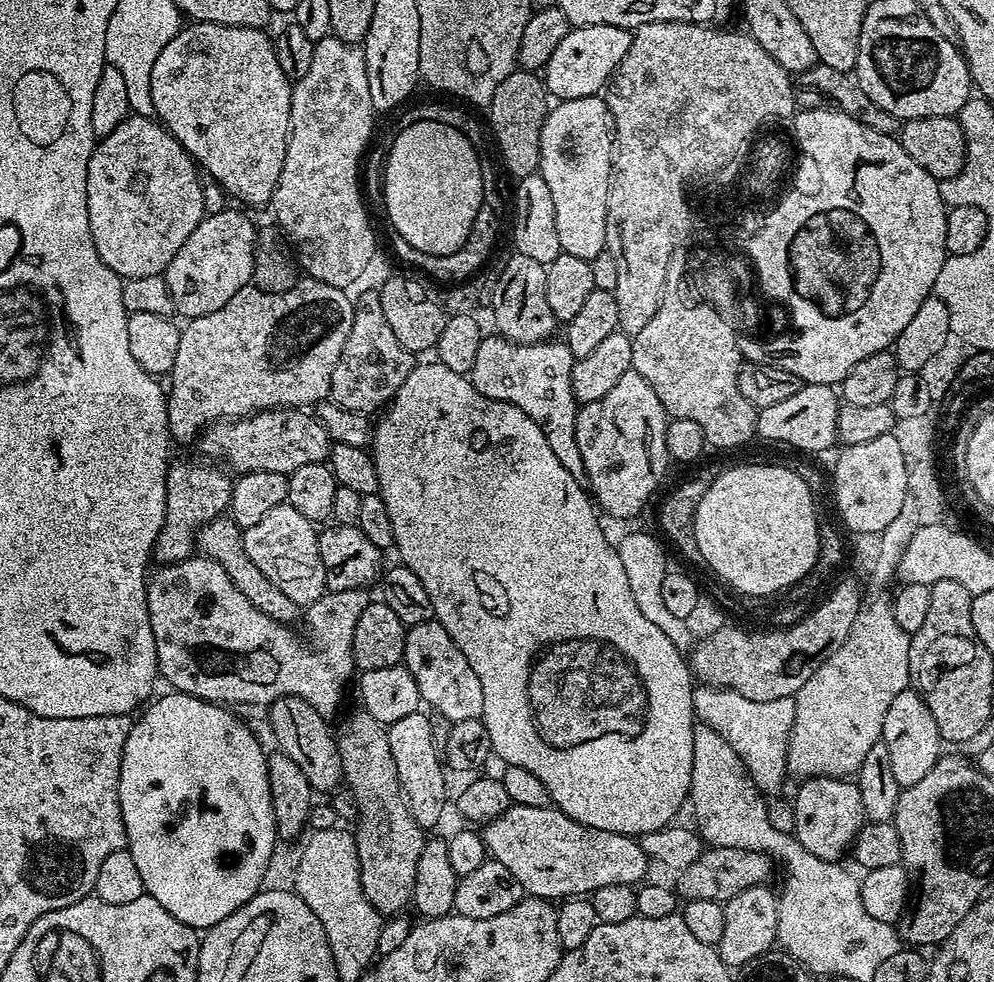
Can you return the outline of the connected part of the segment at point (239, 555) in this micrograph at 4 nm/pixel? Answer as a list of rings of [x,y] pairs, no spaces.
[[[223,516],[207,524],[197,537],[197,545],[203,555],[207,556],[208,559],[218,561],[223,566],[223,569],[229,574],[231,581],[234,582],[234,586],[237,586],[238,590],[246,598],[250,599],[251,604],[256,606],[258,610],[261,610],[262,613],[267,614],[269,618],[278,621],[282,625],[290,626],[294,624],[294,621],[297,620],[300,612],[302,612],[301,605],[291,601],[250,560],[250,556],[246,554],[244,546],[243,531],[231,520],[231,517]]]

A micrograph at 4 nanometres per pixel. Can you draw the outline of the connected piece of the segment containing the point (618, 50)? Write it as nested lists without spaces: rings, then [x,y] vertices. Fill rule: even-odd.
[[[609,24],[573,27],[566,34],[566,38],[562,38],[558,50],[554,50],[547,68],[543,69],[542,79],[549,93],[557,101],[597,95],[611,81],[612,74],[622,62],[622,58],[626,58],[626,50],[630,50],[631,41],[632,32],[627,28]]]

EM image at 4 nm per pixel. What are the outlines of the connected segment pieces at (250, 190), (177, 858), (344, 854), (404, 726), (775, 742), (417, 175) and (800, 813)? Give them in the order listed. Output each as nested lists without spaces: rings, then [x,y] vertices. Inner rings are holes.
[[[192,22],[181,27],[178,35],[170,38],[170,42],[166,42],[162,54],[158,54],[158,62],[154,62],[154,71],[150,74],[150,98],[154,102],[154,110],[160,123],[176,137],[177,142],[192,155],[193,160],[205,173],[208,171],[230,195],[237,196],[238,199],[245,200],[248,204],[267,205],[278,186],[278,174],[282,174],[282,162],[286,158],[286,146],[288,145],[293,87],[293,81],[288,80],[286,74],[282,74],[282,66],[278,66],[278,58],[274,54],[272,41],[267,31],[258,28],[226,26],[225,24]]]
[[[172,690],[169,693],[169,696],[164,696],[161,700],[153,699],[143,709],[144,717],[133,723],[130,738],[126,738],[122,766],[120,767],[120,781],[118,782],[122,822],[126,826],[128,835],[126,847],[128,853],[134,858],[135,864],[138,865],[138,871],[142,874],[145,893],[153,896],[158,902],[162,902],[162,906],[166,906],[166,910],[170,910],[170,914],[174,914],[174,918],[178,918],[178,922],[186,922],[186,926],[197,930],[207,930],[218,922],[222,922],[222,918],[234,914],[234,910],[238,910],[246,902],[250,902],[250,898],[254,898],[256,893],[261,891],[263,884],[260,883],[263,882],[264,875],[268,872],[272,851],[275,850],[276,844],[278,845],[274,806],[270,794],[270,778],[268,777],[268,756],[262,750],[258,738],[254,738],[248,725],[240,719],[235,711],[229,710],[222,704],[213,704],[210,700],[187,696],[184,692]]]
[[[344,826],[332,829],[316,830],[311,833],[300,852],[300,861],[296,864],[297,896],[318,914],[322,930],[326,930],[328,945],[337,966],[344,964],[364,964],[368,966],[377,959],[379,930],[382,925],[380,913],[370,906],[360,881],[360,867],[356,853],[356,838]]]
[[[423,711],[406,714],[398,722],[387,725],[390,738],[390,754],[394,754],[394,766],[398,766],[398,778],[404,788],[410,810],[420,827],[431,830],[444,816],[444,803],[448,800],[448,788],[444,785],[445,765],[442,756],[434,746],[431,722]]]
[[[700,686],[692,693],[692,711],[699,723],[710,726],[726,742],[730,742],[730,750],[742,758],[744,769],[748,771],[748,777],[756,783],[757,789],[764,794],[779,793],[784,784],[784,775],[789,775],[788,767],[788,739],[792,736],[792,727],[796,717],[796,702],[791,696],[778,698],[770,702],[758,702],[746,698],[742,694],[730,688],[719,686]]]
[[[417,122],[417,129],[404,132],[404,136],[396,144],[396,152],[390,157],[390,166],[388,168],[388,202],[383,206],[387,214],[389,213],[388,220],[396,227],[394,229],[395,235],[406,238],[406,242],[410,242],[410,246],[414,246],[431,256],[445,256],[462,247],[474,226],[474,218],[478,218],[478,210],[484,204],[484,183],[482,182],[482,170],[480,169],[481,153],[479,151],[476,152],[475,146],[468,139],[469,137],[465,133],[454,126],[448,126],[445,123]]]
[[[809,776],[803,781],[804,784],[794,795],[794,835],[799,844],[816,858],[831,860],[833,862],[841,859],[840,855],[847,853],[851,849],[852,842],[860,833],[861,828],[866,823],[864,807],[862,806],[862,794],[860,787],[851,779],[841,778],[839,776]]]

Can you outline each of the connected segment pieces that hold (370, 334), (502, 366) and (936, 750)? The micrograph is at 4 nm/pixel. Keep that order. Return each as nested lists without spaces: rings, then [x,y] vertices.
[[[379,291],[364,292],[354,300],[354,322],[350,326],[350,338],[342,346],[342,358],[330,382],[330,400],[342,410],[371,417],[372,412],[391,404],[396,391],[406,382],[414,367],[413,353],[400,345],[398,338],[382,315]]]
[[[499,334],[485,335],[478,346],[478,355],[474,357],[474,366],[470,373],[472,387],[486,398],[494,398],[502,402],[510,402],[518,406],[546,434],[546,442],[550,442],[550,450],[558,457],[558,462],[574,474],[581,482],[587,481],[586,462],[582,460],[582,450],[578,450],[578,434],[576,433],[576,413],[578,401],[572,385],[572,365],[574,363],[568,345],[556,338],[549,338],[539,344],[515,344],[513,340],[505,340]]]
[[[905,690],[890,702],[890,710],[886,710],[886,718],[882,722],[882,742],[890,753],[890,771],[894,774],[894,782],[901,788],[914,786],[934,770],[942,755],[942,741],[938,722],[934,722],[934,714],[930,714],[930,706],[915,690]]]

